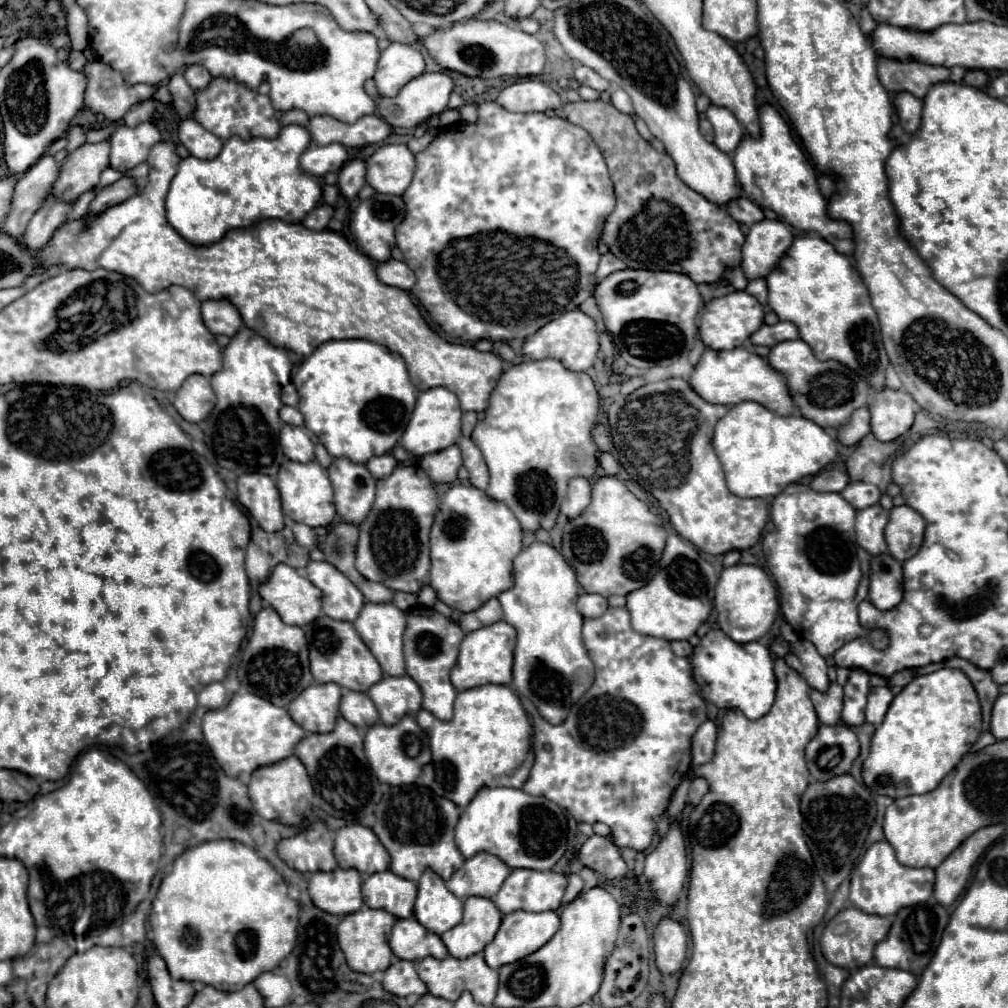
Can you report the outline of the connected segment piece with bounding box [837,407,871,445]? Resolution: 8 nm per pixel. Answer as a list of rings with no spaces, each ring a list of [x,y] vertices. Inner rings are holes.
[[[863,407],[863,409],[857,409],[857,413],[853,413],[851,423],[849,423],[845,429],[841,429],[841,431],[837,433],[837,437],[841,439],[843,445],[855,445],[855,443],[859,443],[869,431],[871,431],[871,427],[869,427],[869,409]]]

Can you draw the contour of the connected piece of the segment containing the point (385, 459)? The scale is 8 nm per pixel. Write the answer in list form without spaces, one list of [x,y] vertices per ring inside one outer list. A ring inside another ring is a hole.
[[[379,455],[379,457],[371,457],[365,467],[369,469],[369,473],[375,477],[375,479],[381,479],[381,477],[387,477],[395,467],[397,467],[397,461],[393,455]]]

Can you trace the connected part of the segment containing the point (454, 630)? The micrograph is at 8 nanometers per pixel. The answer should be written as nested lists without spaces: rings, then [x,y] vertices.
[[[419,605],[407,611],[407,629],[403,633],[403,655],[407,673],[417,681],[417,685],[421,685],[421,707],[443,721],[449,721],[449,717],[453,717],[453,701],[457,697],[457,691],[449,681],[449,669],[453,667],[453,661],[457,661],[457,649],[463,637],[465,633],[459,629],[459,625],[431,607]]]

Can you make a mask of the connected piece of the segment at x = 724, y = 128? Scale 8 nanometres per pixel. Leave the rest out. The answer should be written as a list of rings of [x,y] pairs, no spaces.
[[[713,103],[707,107],[705,115],[713,125],[715,145],[725,153],[733,153],[733,149],[737,149],[737,145],[741,143],[741,137],[743,137],[741,123],[735,119],[735,115],[729,109],[713,105]]]

